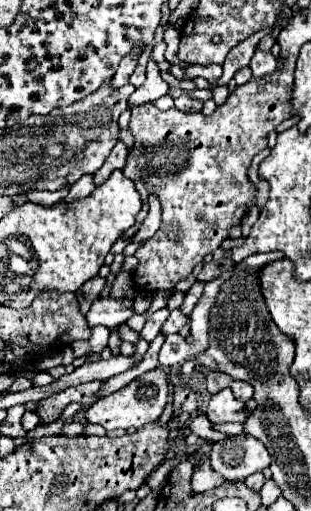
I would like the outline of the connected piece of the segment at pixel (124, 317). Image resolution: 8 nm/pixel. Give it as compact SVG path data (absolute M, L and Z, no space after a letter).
M97 298L89 312L87 312L87 322L89 326L103 324L107 328L115 328L117 324L127 322L135 314L133 310L133 300L123 298L123 300L113 300L113 298Z

